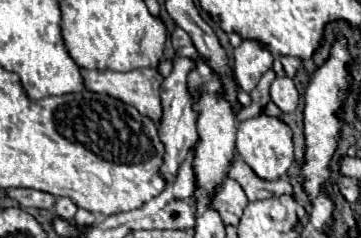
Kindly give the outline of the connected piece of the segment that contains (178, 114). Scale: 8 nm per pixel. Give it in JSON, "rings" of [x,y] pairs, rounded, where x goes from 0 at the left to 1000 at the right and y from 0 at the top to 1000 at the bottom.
{"rings":[[[485,244],[479,303],[446,353],[452,487],[440,504],[440,563],[446,563],[446,597],[457,613],[457,664],[452,664],[452,689],[446,689],[446,748],[457,748],[457,765],[479,765],[490,748],[490,714],[496,714],[501,681],[512,672],[518,639],[546,597],[546,538],[540,538],[546,479],[535,462],[535,403],[518,378],[518,311],[524,311],[529,286],[535,286],[535,252]]]}

